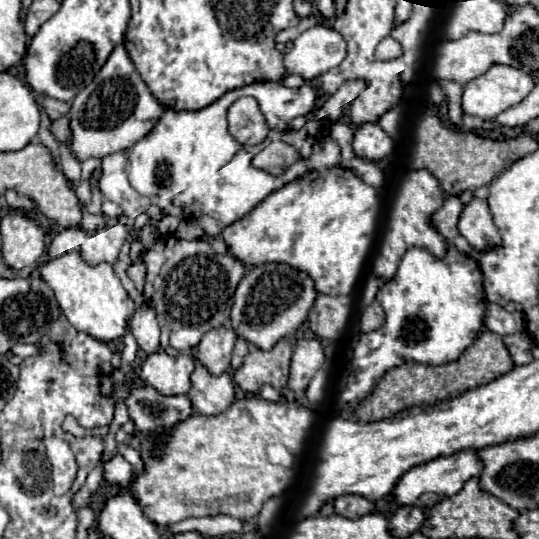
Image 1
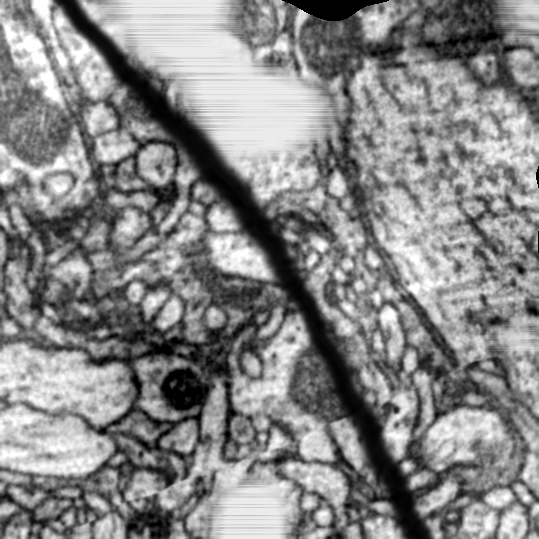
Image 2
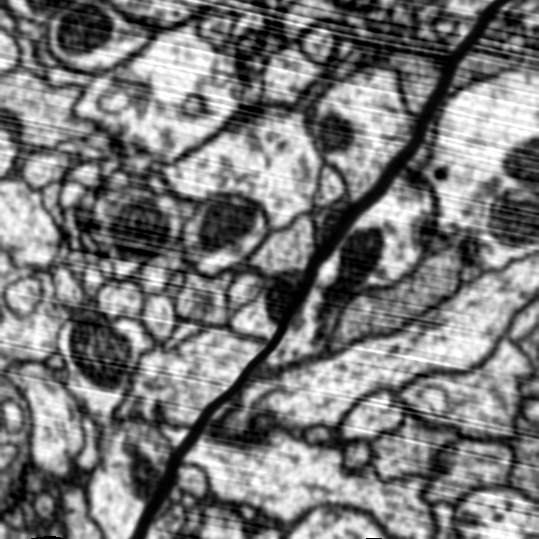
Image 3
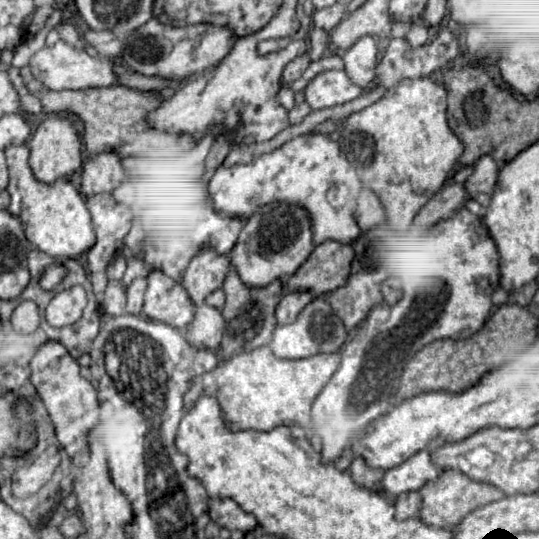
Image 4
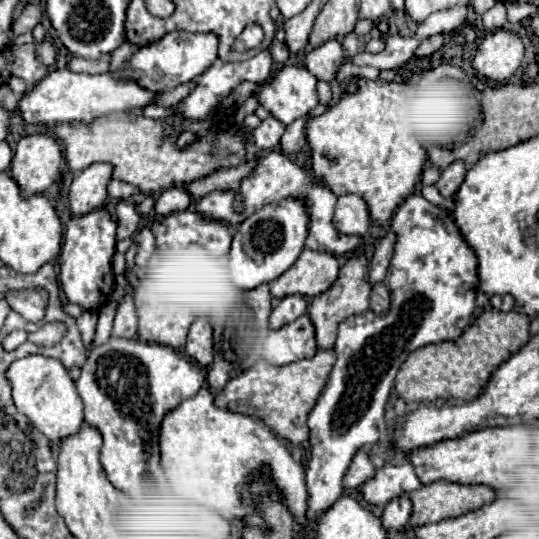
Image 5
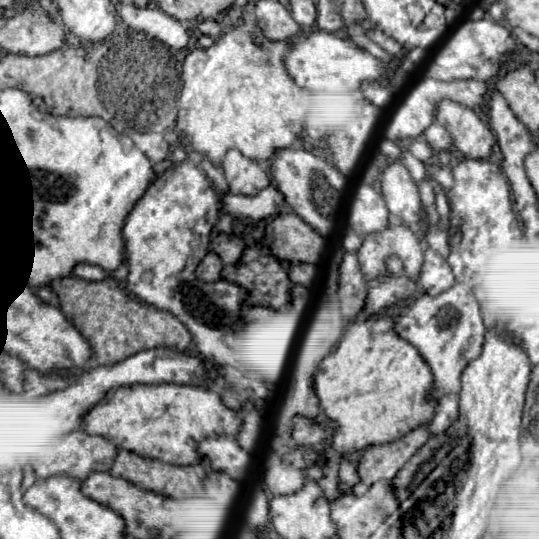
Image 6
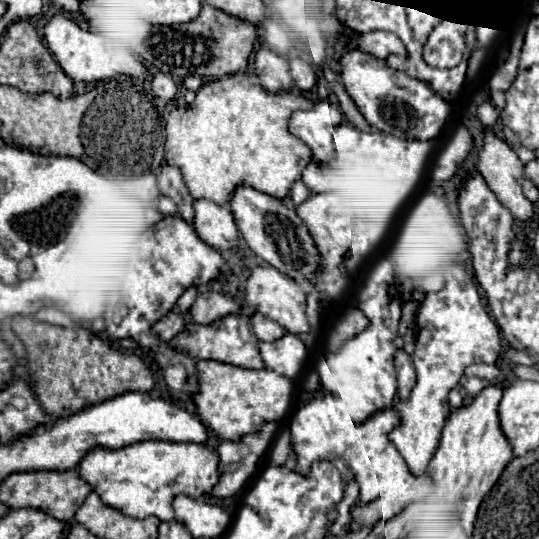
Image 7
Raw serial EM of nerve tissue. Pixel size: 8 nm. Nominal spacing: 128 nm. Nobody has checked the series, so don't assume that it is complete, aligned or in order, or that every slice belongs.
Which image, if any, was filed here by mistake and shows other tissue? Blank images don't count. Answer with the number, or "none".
2

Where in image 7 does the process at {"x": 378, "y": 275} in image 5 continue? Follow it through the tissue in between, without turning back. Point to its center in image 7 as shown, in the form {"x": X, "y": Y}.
{"x": 209, "y": 306}

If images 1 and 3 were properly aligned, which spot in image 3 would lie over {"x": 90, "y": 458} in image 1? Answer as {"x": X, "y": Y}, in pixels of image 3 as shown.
{"x": 36, "y": 402}

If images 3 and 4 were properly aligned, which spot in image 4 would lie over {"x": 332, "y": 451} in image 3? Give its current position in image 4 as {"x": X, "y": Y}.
{"x": 390, "y": 500}

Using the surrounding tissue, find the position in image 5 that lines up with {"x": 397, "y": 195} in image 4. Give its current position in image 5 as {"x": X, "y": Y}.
{"x": 375, "y": 203}

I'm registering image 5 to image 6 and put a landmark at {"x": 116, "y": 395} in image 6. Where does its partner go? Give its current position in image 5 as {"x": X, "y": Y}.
{"x": 479, "y": 425}

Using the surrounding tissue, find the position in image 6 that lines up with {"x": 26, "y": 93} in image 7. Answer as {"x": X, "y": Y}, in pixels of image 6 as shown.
{"x": 35, "y": 53}

